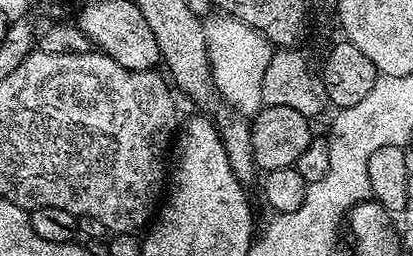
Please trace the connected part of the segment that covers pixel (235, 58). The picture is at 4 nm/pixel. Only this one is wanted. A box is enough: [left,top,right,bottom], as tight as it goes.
[206,16,272,116]

